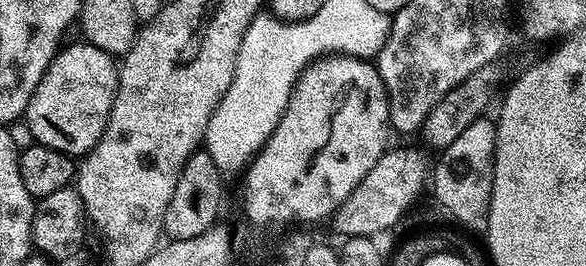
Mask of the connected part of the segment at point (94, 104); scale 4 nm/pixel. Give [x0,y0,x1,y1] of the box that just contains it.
[22,41,117,157]

